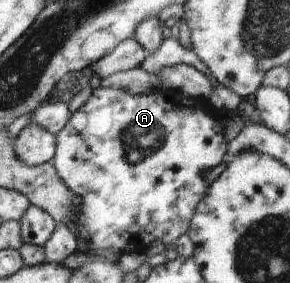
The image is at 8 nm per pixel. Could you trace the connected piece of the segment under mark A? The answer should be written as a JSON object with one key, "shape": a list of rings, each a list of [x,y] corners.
{"shape":[[[97,88],[93,90],[89,99],[78,111],[71,114],[56,138],[56,149],[52,159],[52,164],[56,168],[60,179],[71,189],[71,191],[81,197],[82,204],[77,209],[76,219],[73,223],[76,235],[82,237],[88,244],[88,249],[92,253],[104,253],[104,251],[115,251],[120,255],[130,252],[145,252],[150,243],[162,241],[167,249],[172,248],[174,240],[182,234],[187,233],[190,220],[193,218],[196,206],[202,201],[207,192],[204,181],[204,173],[214,167],[218,167],[226,157],[229,141],[224,136],[224,127],[219,127],[218,123],[202,108],[187,107],[176,100],[164,97],[160,91],[150,94],[133,94],[121,89]]]}

